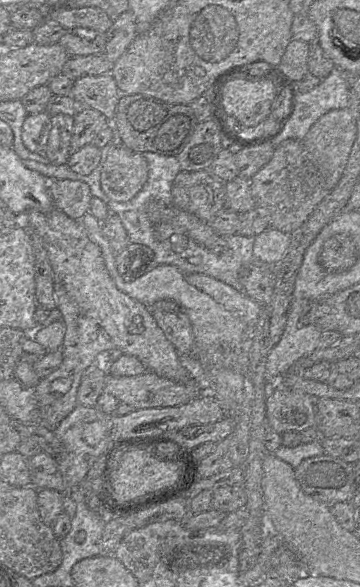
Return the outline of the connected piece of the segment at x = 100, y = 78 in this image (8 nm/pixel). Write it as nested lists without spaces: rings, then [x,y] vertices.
[[[111,73],[86,75],[74,81],[71,97],[101,112],[112,122],[121,93]]]

